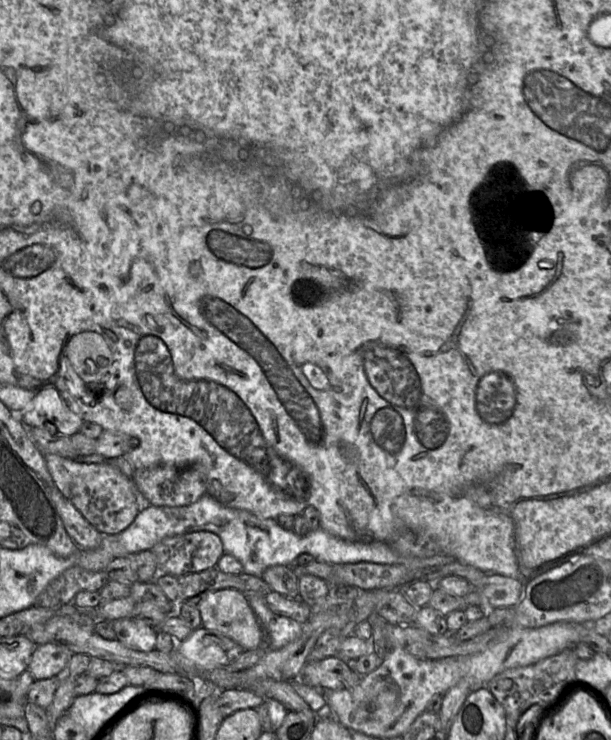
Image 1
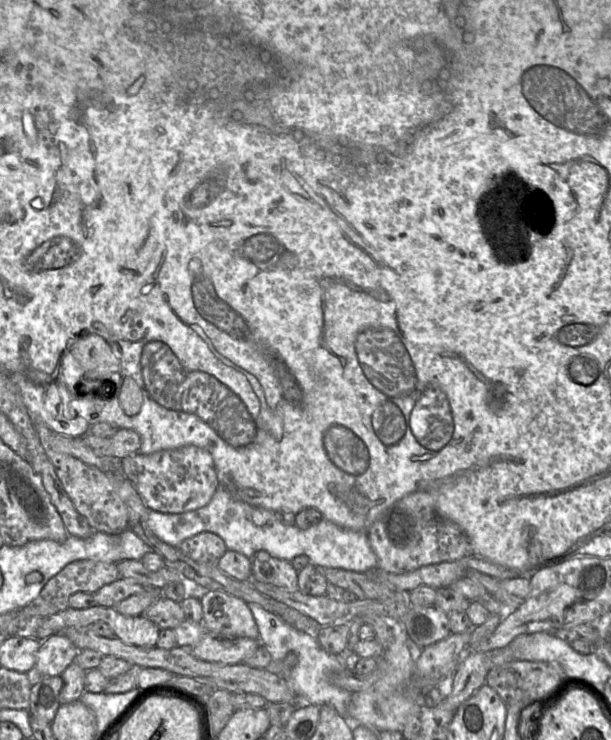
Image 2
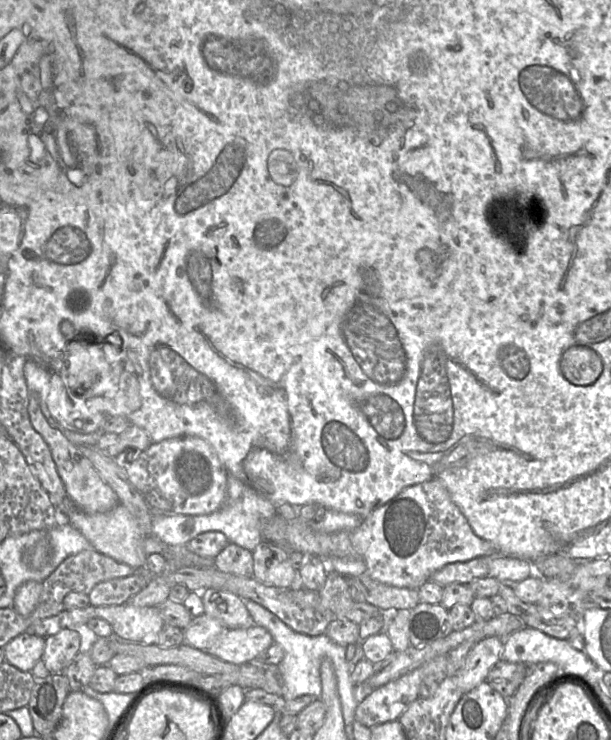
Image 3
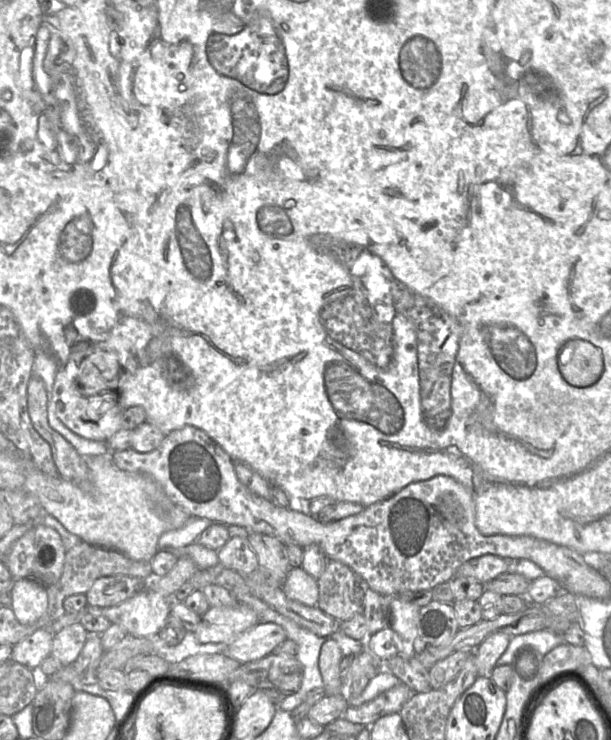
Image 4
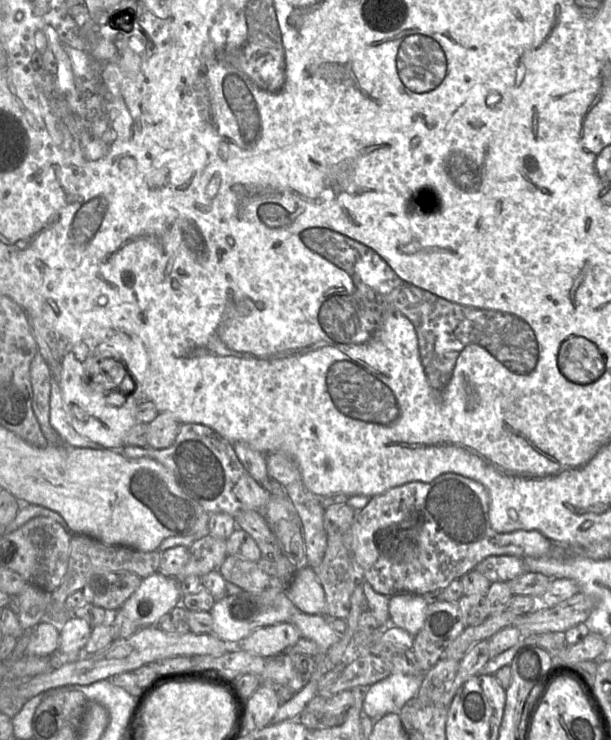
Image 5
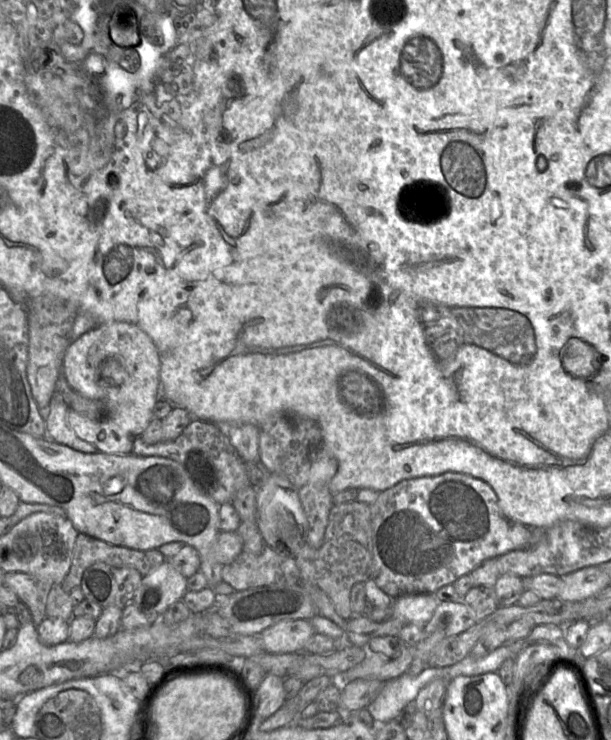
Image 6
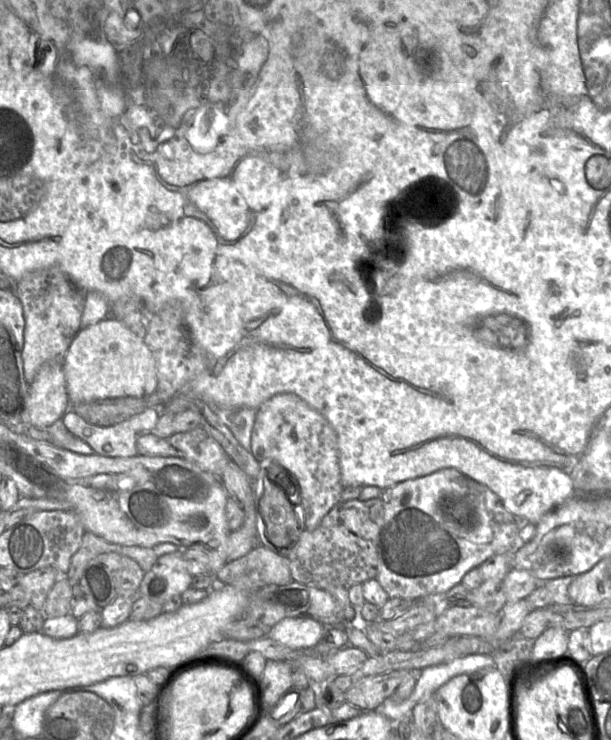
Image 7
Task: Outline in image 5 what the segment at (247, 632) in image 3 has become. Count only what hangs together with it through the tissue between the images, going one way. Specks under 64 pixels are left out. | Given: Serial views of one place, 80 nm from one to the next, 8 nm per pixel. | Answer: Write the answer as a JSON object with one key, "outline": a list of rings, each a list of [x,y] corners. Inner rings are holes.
{"outline":[[[283,622],[256,629],[239,644],[243,651],[270,658],[284,653],[301,638],[294,624]]]}

